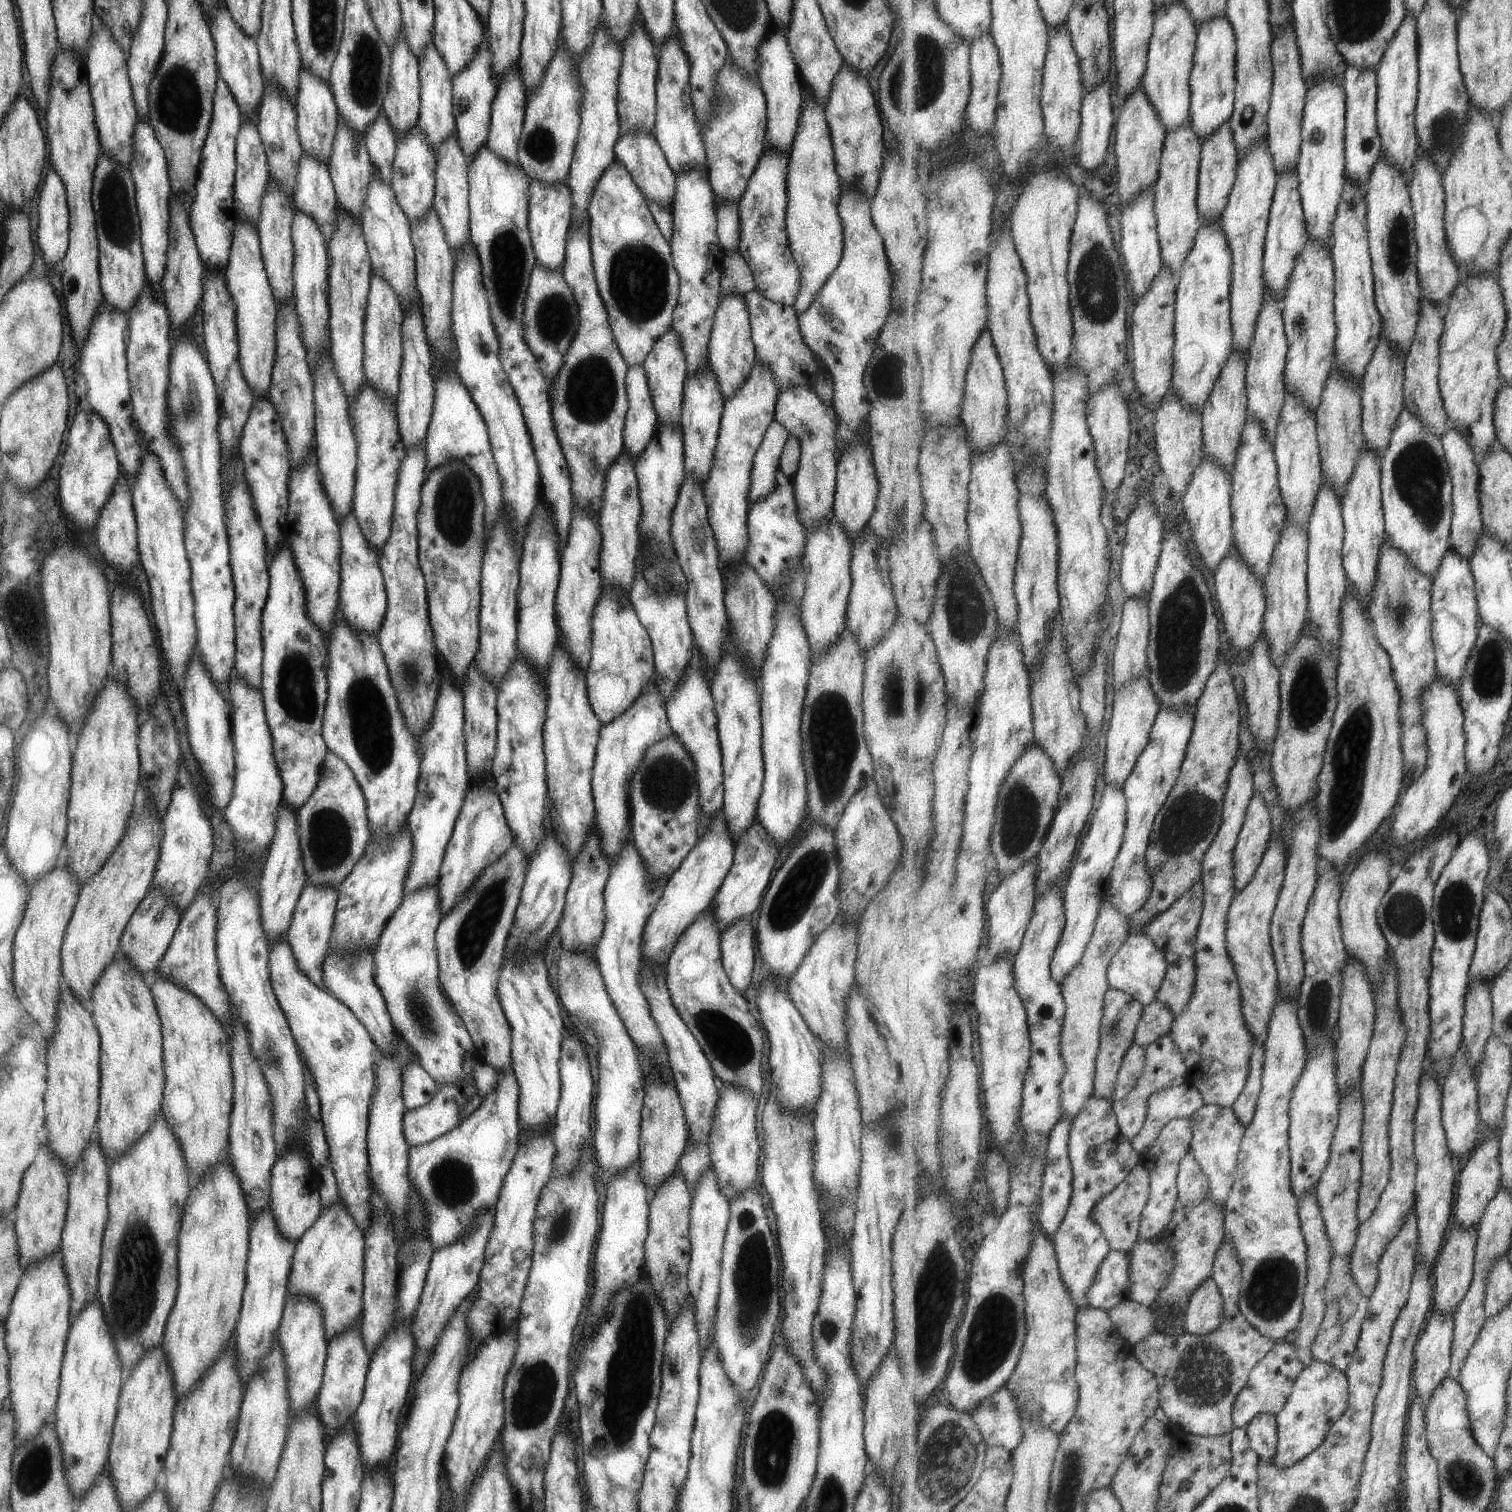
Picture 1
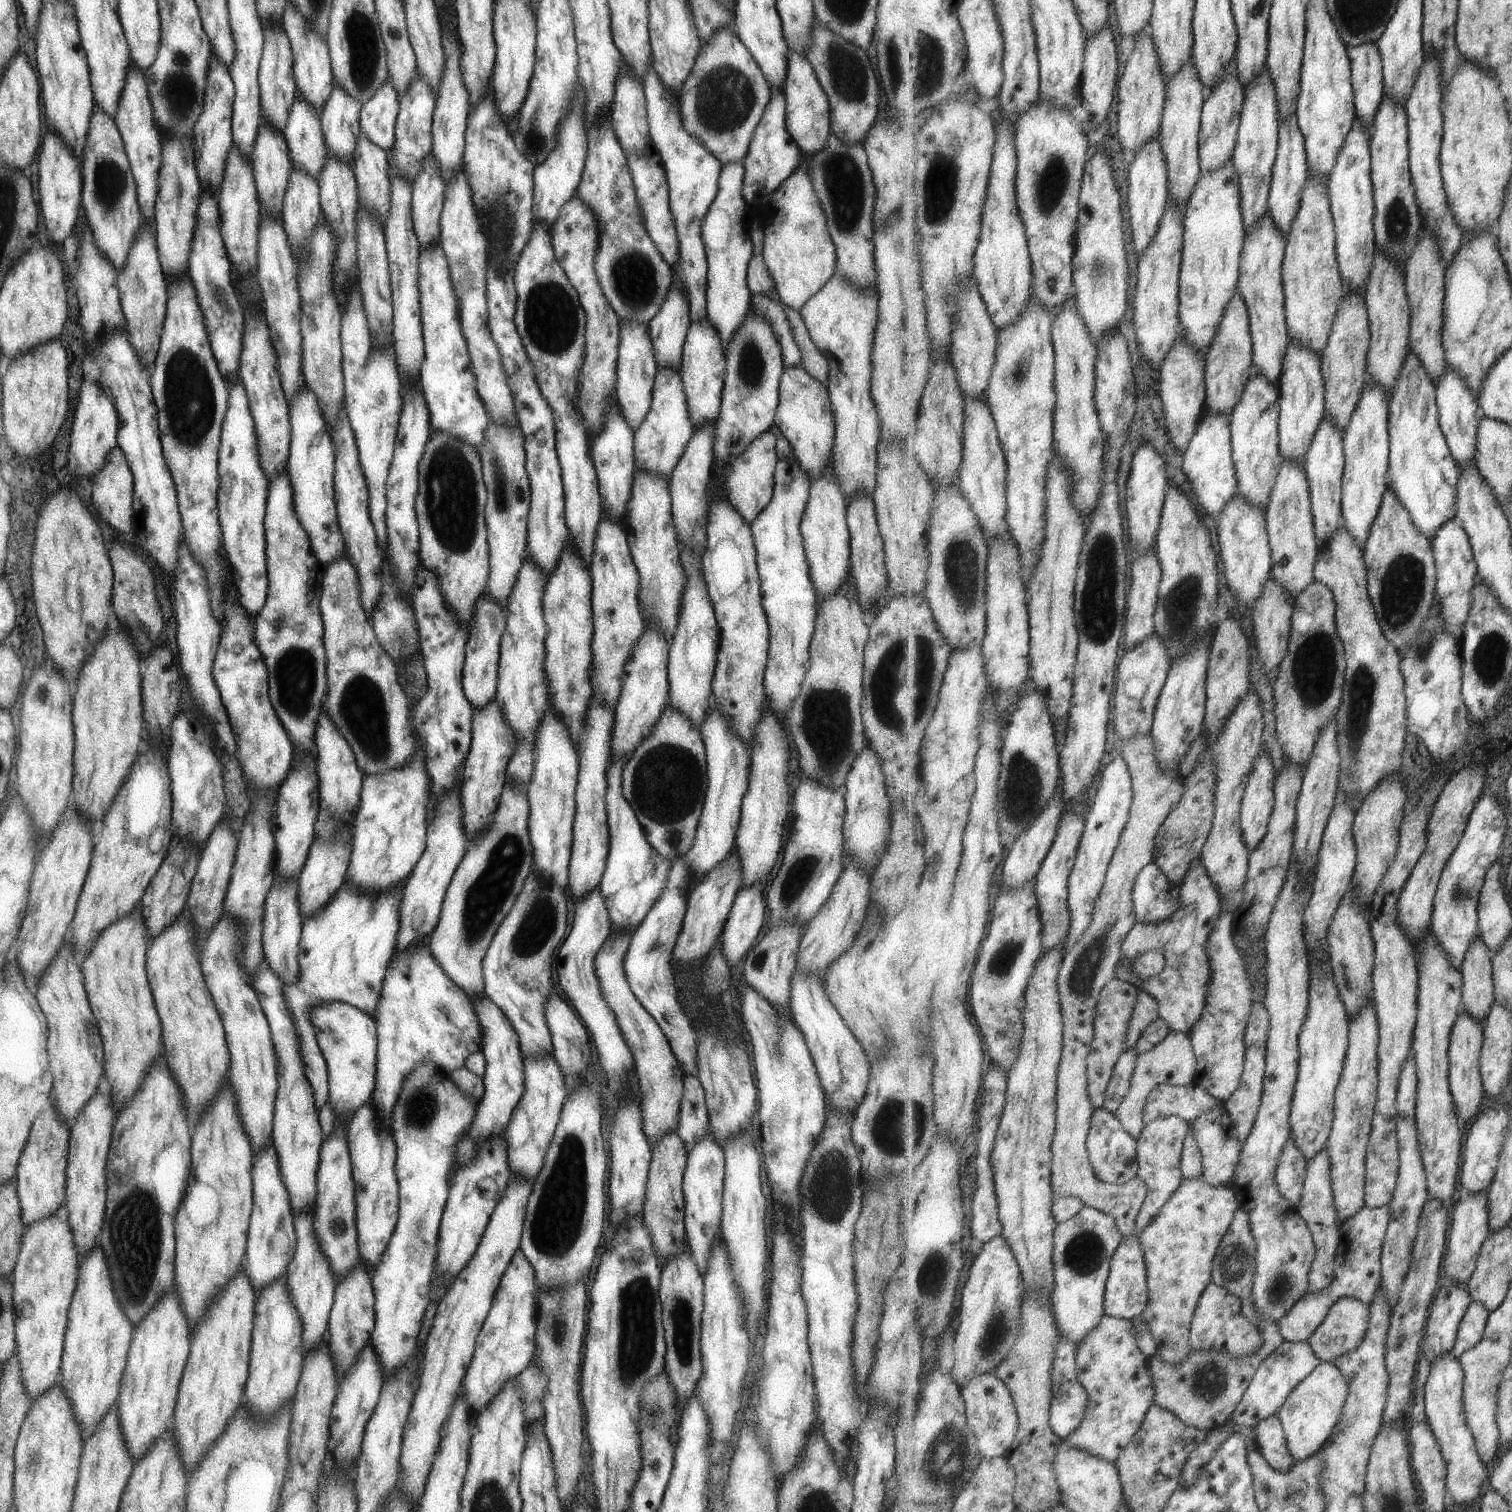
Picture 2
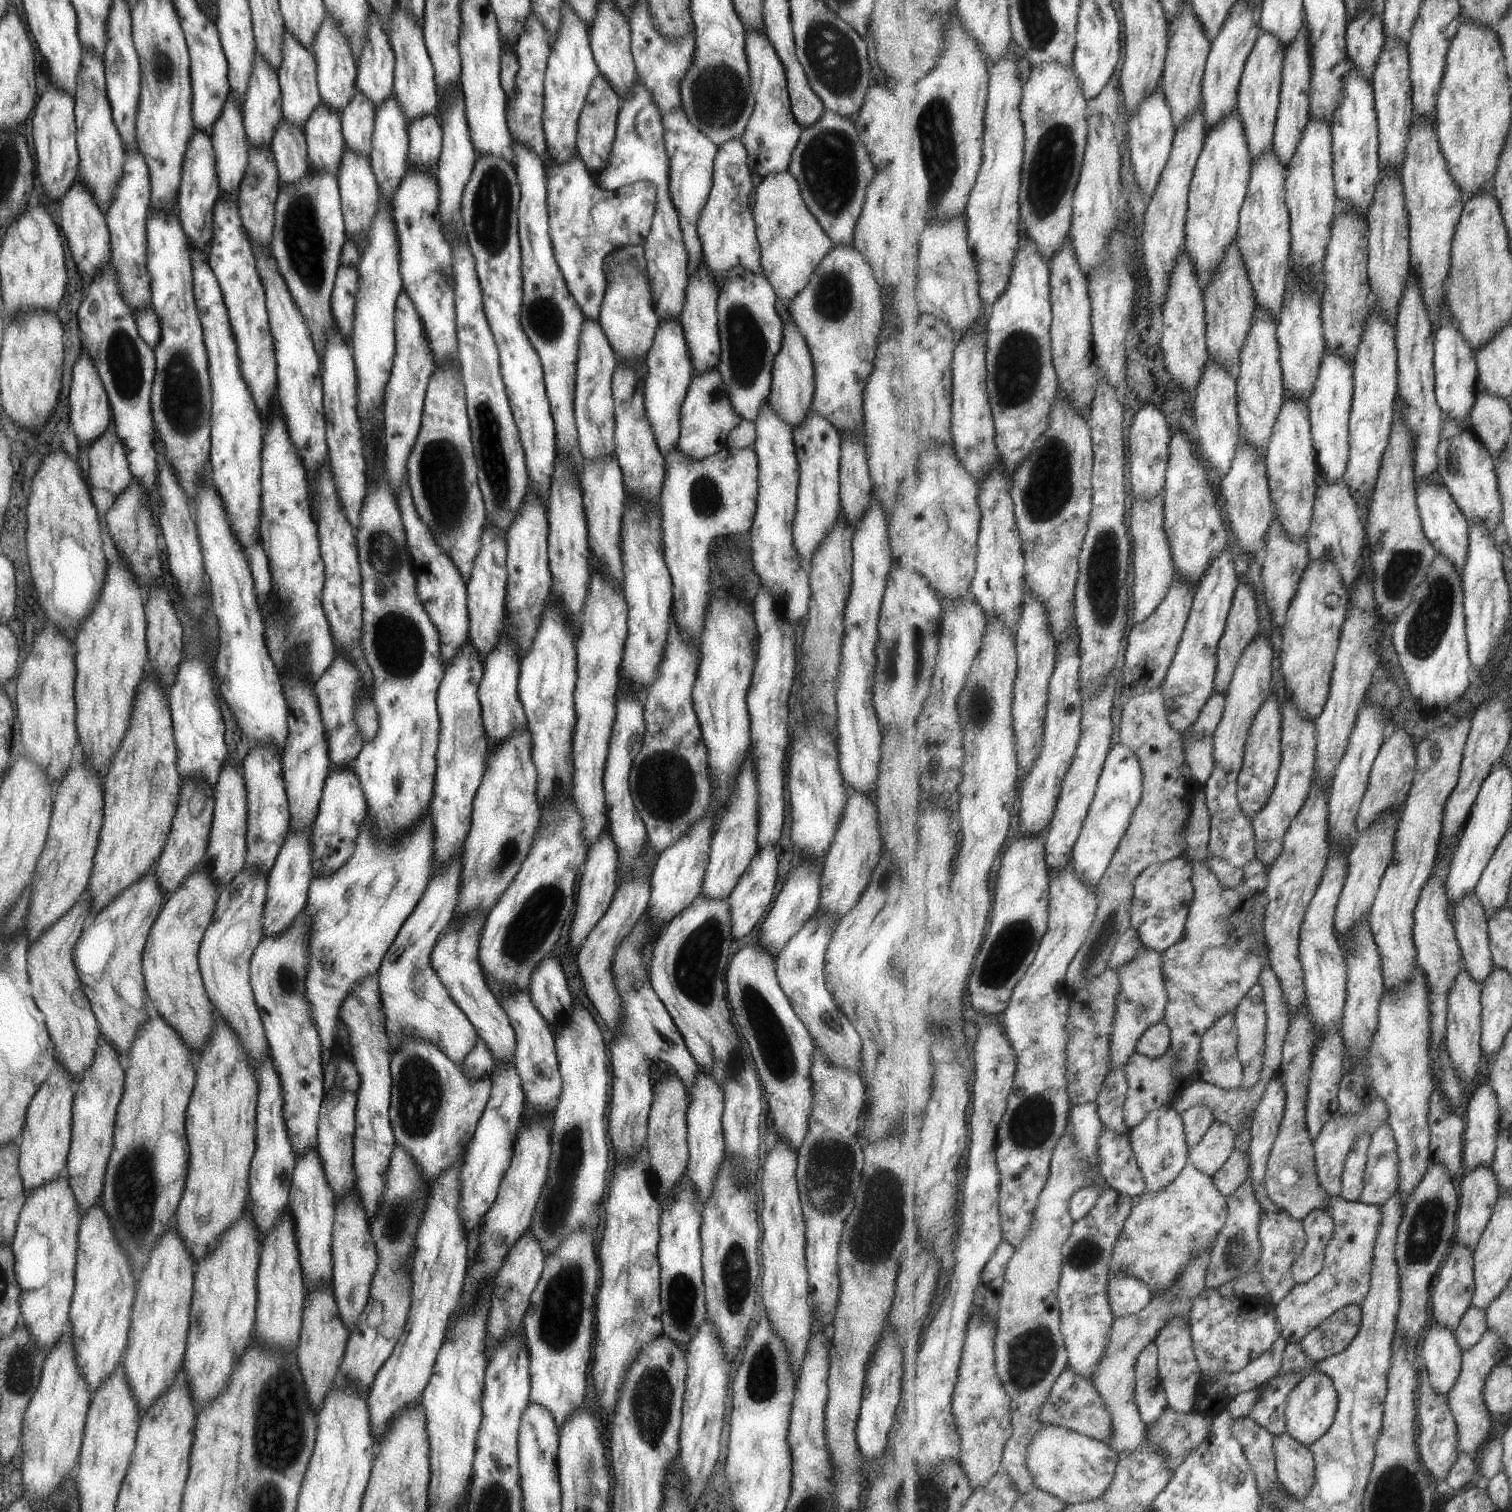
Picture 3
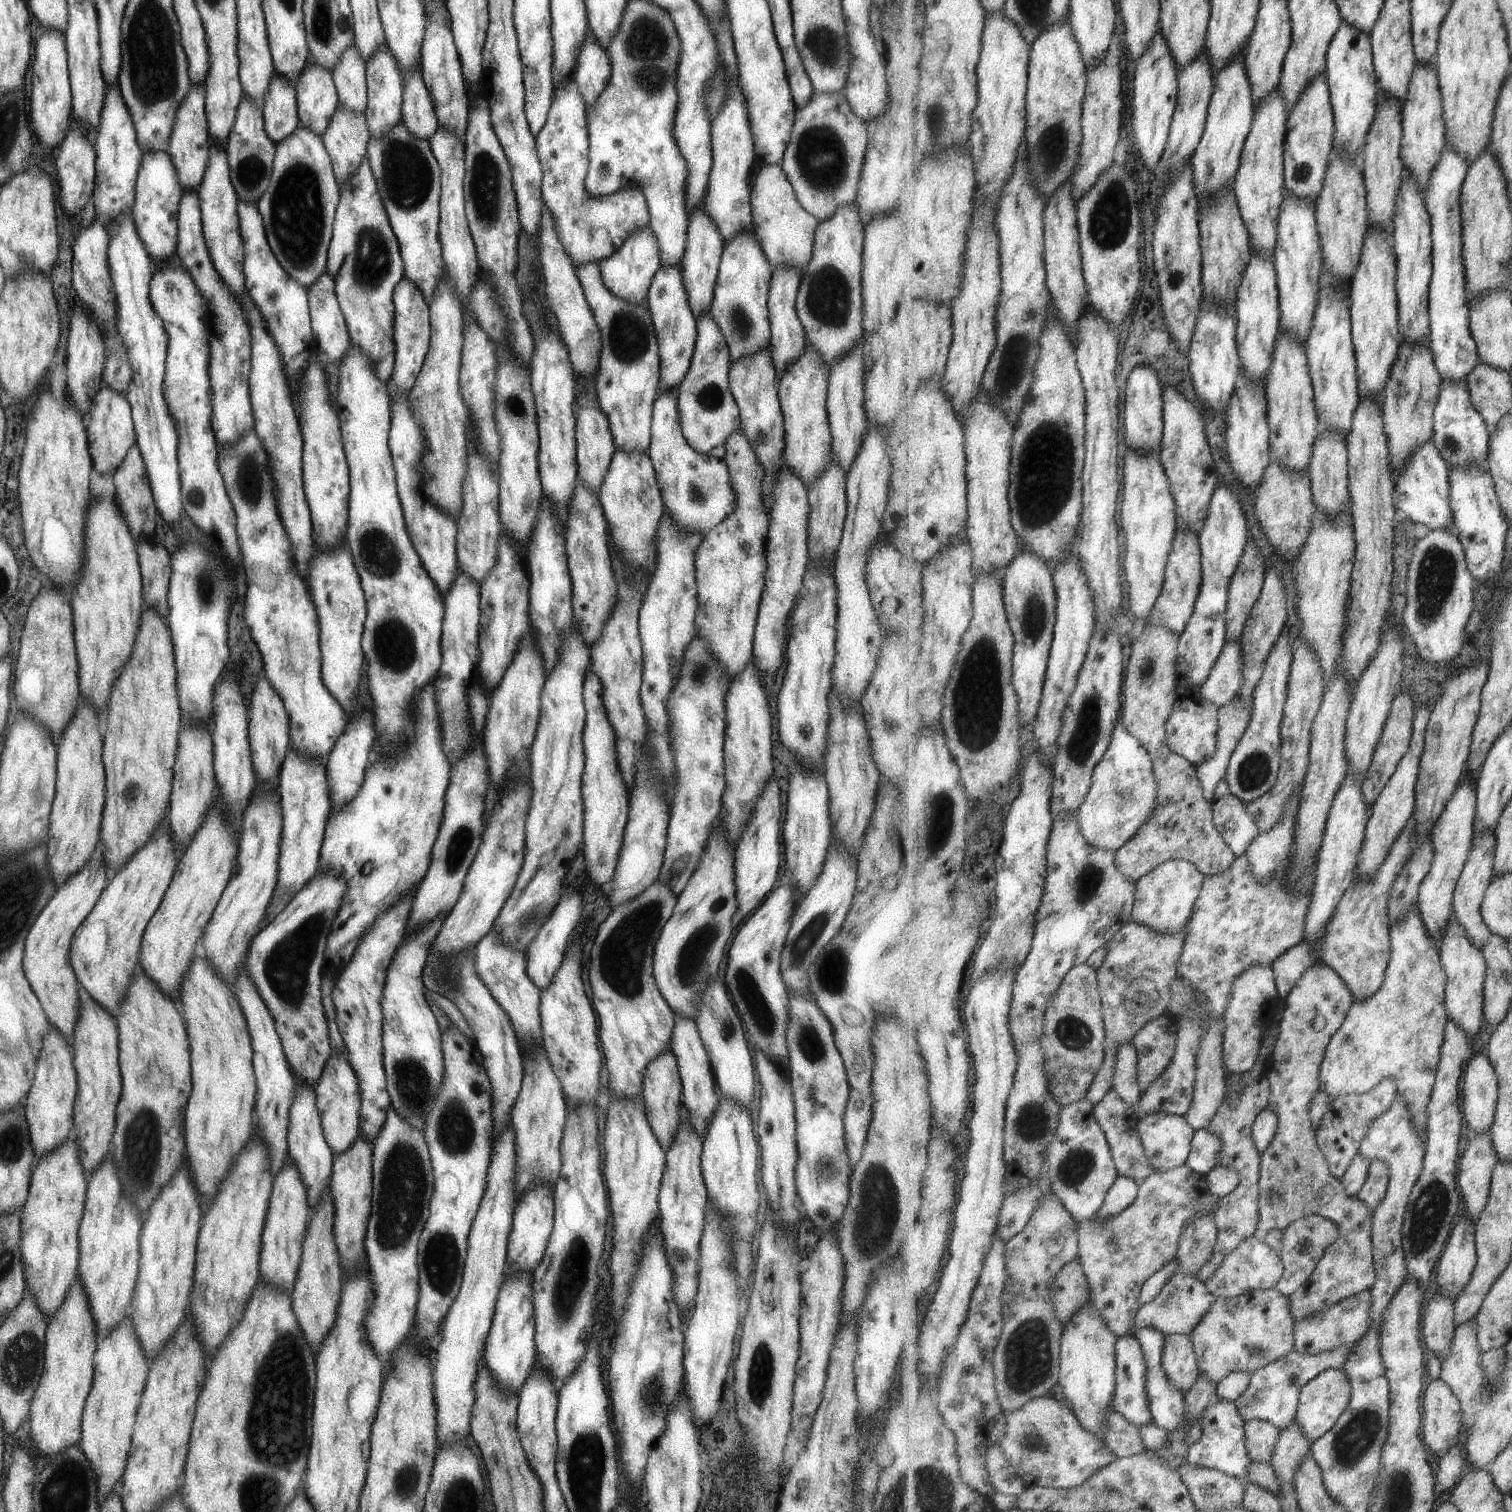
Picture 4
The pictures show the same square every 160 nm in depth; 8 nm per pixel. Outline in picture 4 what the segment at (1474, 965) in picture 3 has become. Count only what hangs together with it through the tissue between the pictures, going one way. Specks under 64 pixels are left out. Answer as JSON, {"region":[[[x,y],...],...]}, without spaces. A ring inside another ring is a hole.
{"region":[[[1480,833],[1474,837],[1474,845],[1470,852],[1466,868],[1458,880],[1454,894],[1454,916],[1465,929],[1467,938],[1479,949],[1484,950],[1492,937],[1490,927],[1487,926],[1482,915],[1482,904],[1486,897],[1487,887],[1494,878],[1494,858],[1497,839],[1493,833]]]}

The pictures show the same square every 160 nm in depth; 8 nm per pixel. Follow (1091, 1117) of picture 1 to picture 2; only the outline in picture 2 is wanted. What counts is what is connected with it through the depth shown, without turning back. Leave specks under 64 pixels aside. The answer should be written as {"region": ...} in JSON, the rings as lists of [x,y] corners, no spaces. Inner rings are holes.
{"region":[[[1105,1107],[1095,1110],[1086,1142],[1095,1174],[1103,1182],[1113,1185],[1125,1184],[1138,1176],[1138,1139],[1123,1128],[1122,1122],[1111,1111]],[[1085,1205],[1078,1215],[1064,1223],[1058,1223],[1054,1234],[1054,1314],[1058,1319],[1059,1332],[1079,1346],[1084,1338],[1101,1322],[1106,1315],[1106,1287],[1110,1277],[1111,1259],[1123,1240],[1116,1220],[1107,1215],[1103,1208]]]}

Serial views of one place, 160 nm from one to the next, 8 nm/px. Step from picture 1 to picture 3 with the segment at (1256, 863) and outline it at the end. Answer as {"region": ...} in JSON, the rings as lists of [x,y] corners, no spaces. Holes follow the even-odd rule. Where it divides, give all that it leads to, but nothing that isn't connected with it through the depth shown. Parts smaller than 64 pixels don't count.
{"region":[[[1270,695],[1251,727],[1250,736],[1246,742],[1246,756],[1242,772],[1239,773],[1238,799],[1242,811],[1253,822],[1254,818],[1266,808],[1274,794],[1278,774],[1282,768],[1282,712],[1279,712],[1277,696]]]}

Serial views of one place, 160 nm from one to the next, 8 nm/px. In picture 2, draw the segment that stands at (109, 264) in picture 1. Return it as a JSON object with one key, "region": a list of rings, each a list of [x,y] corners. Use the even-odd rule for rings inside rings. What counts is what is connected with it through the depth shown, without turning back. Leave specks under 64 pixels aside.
{"region":[[[94,106],[82,150],[80,205],[84,208],[86,224],[91,229],[95,246],[114,266],[116,274],[126,264],[127,251],[131,248],[131,243],[140,231],[140,223],[142,222],[136,201],[136,184],[123,147],[114,120],[98,106]]]}

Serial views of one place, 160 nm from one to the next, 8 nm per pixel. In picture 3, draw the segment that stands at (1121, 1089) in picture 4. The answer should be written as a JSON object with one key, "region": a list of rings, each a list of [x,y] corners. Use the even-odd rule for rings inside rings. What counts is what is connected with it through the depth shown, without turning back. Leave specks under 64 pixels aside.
{"region":[[[1169,1047],[1162,1057],[1156,1059],[1136,1052],[1123,1068],[1128,1080],[1128,1093],[1124,1104],[1125,1122],[1133,1130],[1137,1125],[1141,1125],[1154,1110],[1167,1106],[1176,1096],[1178,1079],[1182,1076],[1182,1066],[1173,1047]]]}

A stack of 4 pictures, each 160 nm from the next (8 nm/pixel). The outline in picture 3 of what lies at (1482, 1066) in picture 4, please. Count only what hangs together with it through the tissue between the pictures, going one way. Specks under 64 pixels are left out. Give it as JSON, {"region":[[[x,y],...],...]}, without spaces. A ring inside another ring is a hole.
{"region":[[[1491,1085],[1477,1087],[1467,1106],[1465,1173],[1479,1167],[1492,1168],[1497,1152],[1502,1111]]]}

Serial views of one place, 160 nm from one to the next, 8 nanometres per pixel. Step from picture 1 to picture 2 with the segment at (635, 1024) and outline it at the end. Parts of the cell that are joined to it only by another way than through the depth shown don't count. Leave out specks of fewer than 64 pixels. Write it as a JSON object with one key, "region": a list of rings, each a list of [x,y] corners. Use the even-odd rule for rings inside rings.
{"region":[[[629,757],[611,759],[606,770],[606,825],[608,828],[608,853],[605,870],[597,888],[608,912],[611,931],[635,930],[647,912],[659,898],[670,867],[670,860],[656,854],[643,837],[635,813],[623,798],[621,771]]]}

